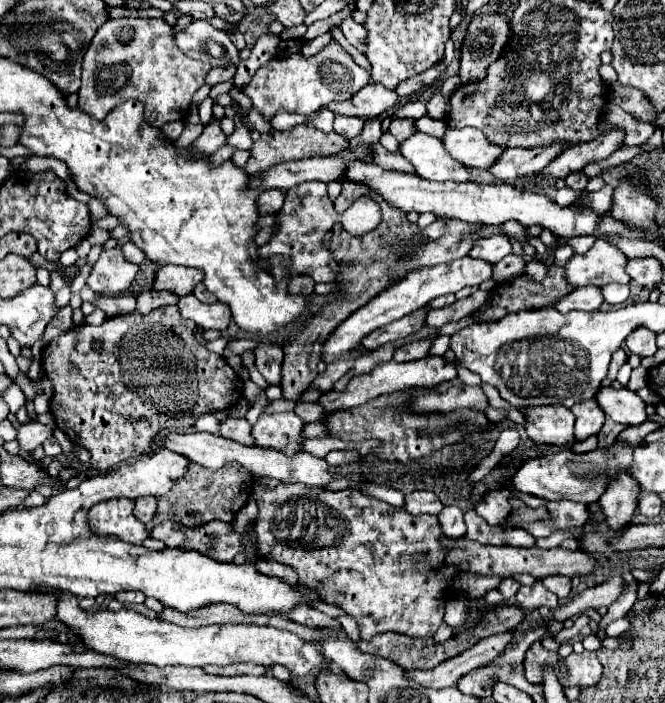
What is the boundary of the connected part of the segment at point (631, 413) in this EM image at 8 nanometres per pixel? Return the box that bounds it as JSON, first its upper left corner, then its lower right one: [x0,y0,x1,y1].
[594,386,646,426]

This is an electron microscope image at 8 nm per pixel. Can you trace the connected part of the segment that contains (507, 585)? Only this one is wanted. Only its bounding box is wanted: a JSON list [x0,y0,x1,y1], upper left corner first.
[498,578,520,600]

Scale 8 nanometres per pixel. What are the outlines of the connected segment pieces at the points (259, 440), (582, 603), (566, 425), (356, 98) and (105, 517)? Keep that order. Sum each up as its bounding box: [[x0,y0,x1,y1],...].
[[252,412,304,454],[552,576,628,622],[524,408,574,446],[326,84,398,120],[88,498,148,544]]

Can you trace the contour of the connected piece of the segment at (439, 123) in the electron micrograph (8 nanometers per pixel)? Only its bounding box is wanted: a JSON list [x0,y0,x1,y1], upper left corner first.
[416,116,448,138]

